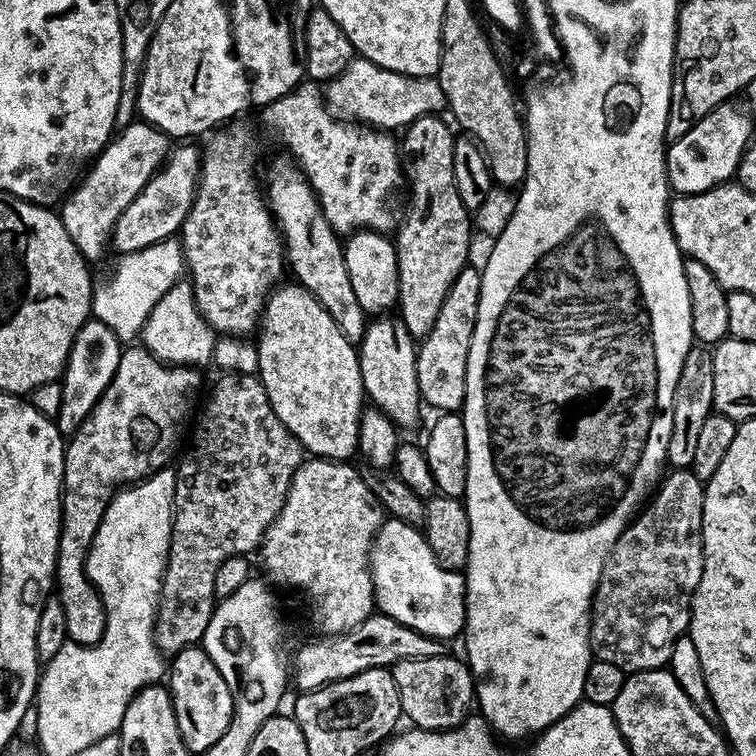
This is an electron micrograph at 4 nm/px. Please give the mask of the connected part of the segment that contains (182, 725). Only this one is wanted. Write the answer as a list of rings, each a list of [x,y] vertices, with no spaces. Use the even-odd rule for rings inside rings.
[[[200,646],[182,650],[170,660],[170,691],[180,740],[189,754],[203,754],[226,733],[232,718],[232,694],[218,667]]]

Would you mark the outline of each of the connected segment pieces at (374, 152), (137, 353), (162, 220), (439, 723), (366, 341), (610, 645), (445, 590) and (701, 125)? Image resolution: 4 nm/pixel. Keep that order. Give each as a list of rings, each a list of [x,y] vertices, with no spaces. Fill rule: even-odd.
[[[301,82],[278,98],[272,104],[265,104],[262,109],[264,124],[285,144],[287,155],[304,173],[305,180],[312,188],[320,204],[324,217],[337,234],[348,234],[353,230],[371,230],[381,234],[387,233],[392,224],[392,195],[402,188],[402,152],[395,135],[384,130],[365,126],[363,123],[345,122],[336,119],[325,107],[322,88],[316,82]]]
[[[128,346],[121,351],[118,370],[110,386],[106,386],[102,398],[98,398],[94,410],[90,410],[82,426],[71,433],[64,450],[64,490],[60,498],[60,541],[56,551],[54,592],[62,602],[62,611],[66,613],[69,641],[85,646],[97,644],[103,638],[108,621],[102,598],[88,580],[86,571],[88,551],[106,514],[108,503],[118,490],[148,479],[165,467],[172,455],[177,455],[181,447],[180,435],[184,432],[183,424],[187,422],[192,403],[200,392],[200,376],[196,373],[199,371],[195,367],[166,364],[147,348],[132,347],[136,346]]]
[[[180,142],[169,151],[167,159],[160,169],[146,182],[146,186],[118,214],[118,222],[112,227],[110,237],[111,247],[117,248],[117,253],[137,252],[146,250],[146,246],[154,246],[163,240],[173,239],[184,225],[186,214],[196,197],[196,183],[200,181],[200,161],[202,152],[195,143]]]
[[[459,655],[419,656],[400,660],[390,671],[398,690],[400,711],[408,716],[409,725],[425,732],[446,732],[457,728],[469,715],[474,704],[474,677],[472,669]]]
[[[384,314],[367,325],[364,336],[358,342],[358,355],[360,357],[360,373],[364,383],[365,397],[375,407],[381,408],[391,420],[396,423],[397,429],[412,428],[420,420],[420,408],[422,401],[418,390],[418,378],[416,377],[416,349],[414,338],[406,330],[406,326],[395,315]]]
[[[689,469],[669,471],[651,493],[639,515],[616,539],[592,598],[588,645],[595,659],[614,662],[614,666],[621,668],[625,674],[649,672],[651,668],[664,668],[667,665],[678,638],[687,633],[688,623],[692,621],[692,595],[696,593],[704,569],[704,486],[705,481],[699,480]]]
[[[385,519],[384,525],[376,532],[372,542],[370,557],[372,569],[372,590],[374,604],[383,615],[410,626],[422,634],[434,637],[435,640],[451,641],[451,636],[459,637],[464,631],[464,578],[460,572],[450,572],[434,558],[427,540],[419,527],[401,520]]]
[[[732,102],[718,105],[710,115],[703,116],[690,130],[686,130],[682,138],[667,145],[668,186],[673,193],[698,194],[718,184],[727,184],[735,177],[744,147],[753,139],[754,132],[752,116],[744,108],[745,113],[734,105]]]

